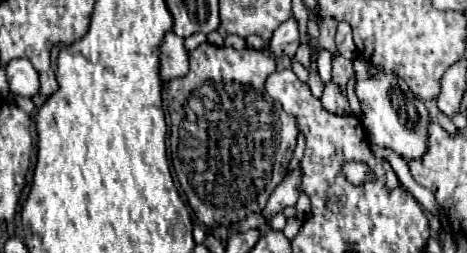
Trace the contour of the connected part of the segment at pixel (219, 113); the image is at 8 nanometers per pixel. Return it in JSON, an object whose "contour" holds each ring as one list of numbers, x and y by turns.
{"contour":[[204,42,190,52,190,72,184,78,174,78,168,82,172,164,190,208,208,228,222,222,232,224,250,212,262,210,276,184,286,176,298,130,294,118,286,114,280,102,276,102,264,90,266,74,272,74,274,70,276,62,266,50,234,50]]}

